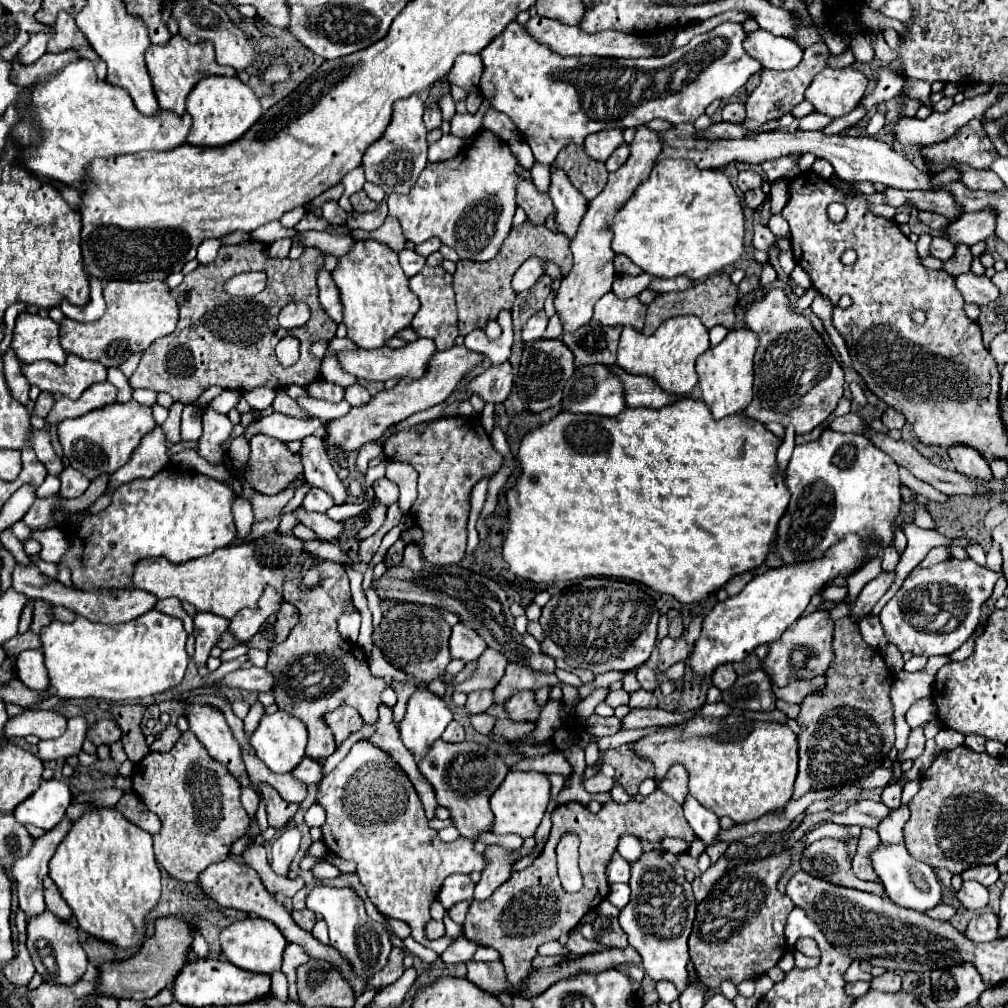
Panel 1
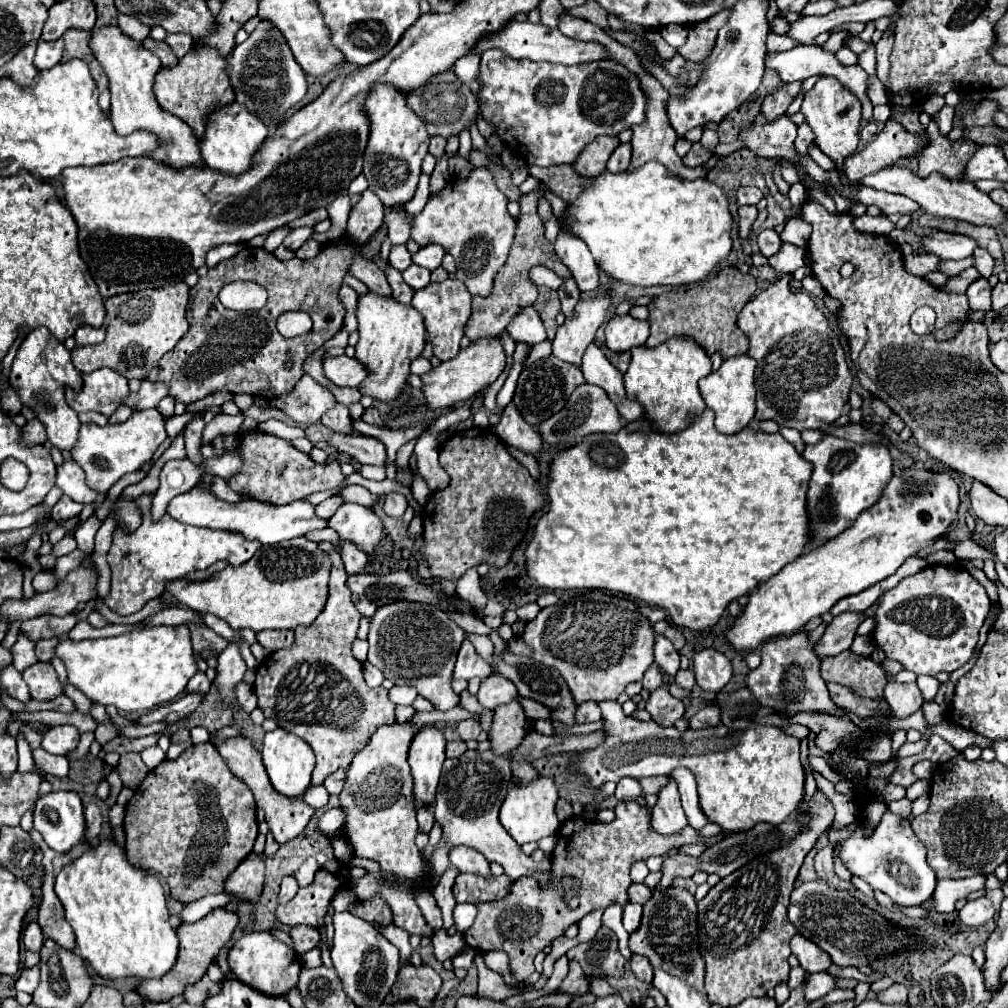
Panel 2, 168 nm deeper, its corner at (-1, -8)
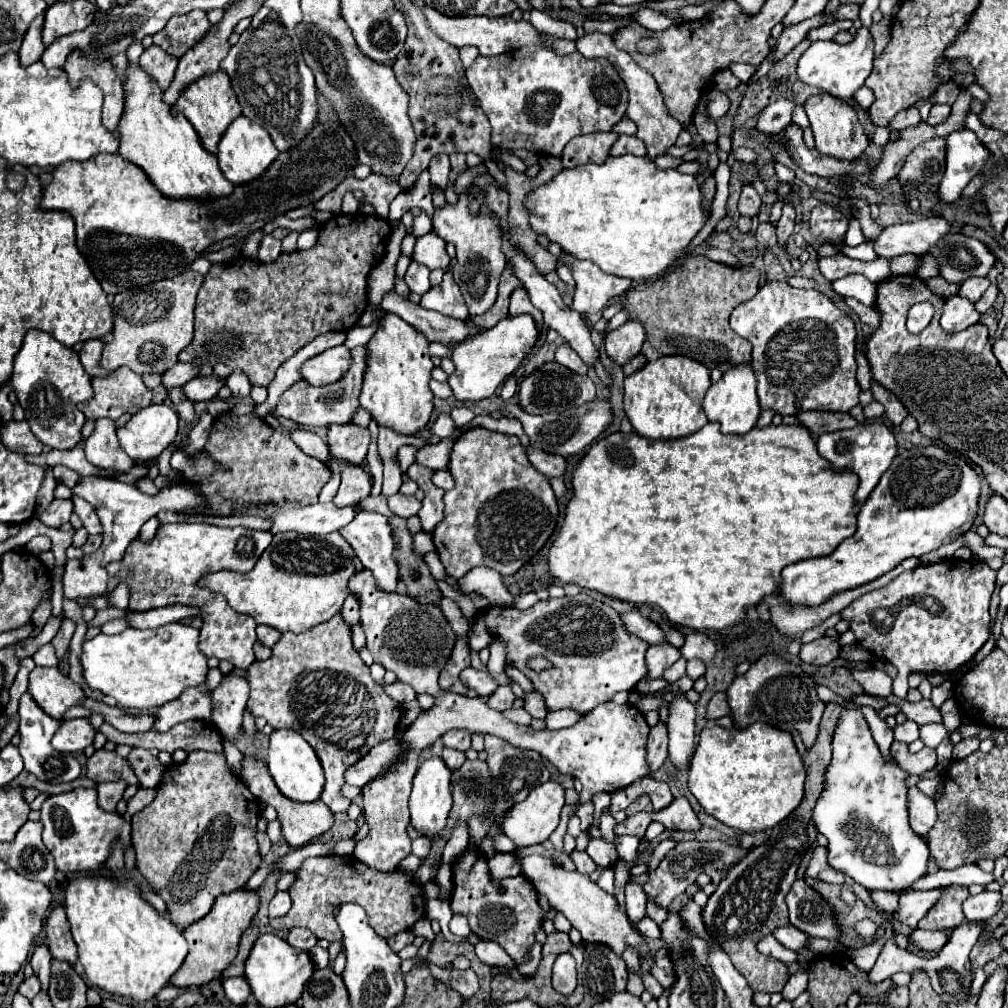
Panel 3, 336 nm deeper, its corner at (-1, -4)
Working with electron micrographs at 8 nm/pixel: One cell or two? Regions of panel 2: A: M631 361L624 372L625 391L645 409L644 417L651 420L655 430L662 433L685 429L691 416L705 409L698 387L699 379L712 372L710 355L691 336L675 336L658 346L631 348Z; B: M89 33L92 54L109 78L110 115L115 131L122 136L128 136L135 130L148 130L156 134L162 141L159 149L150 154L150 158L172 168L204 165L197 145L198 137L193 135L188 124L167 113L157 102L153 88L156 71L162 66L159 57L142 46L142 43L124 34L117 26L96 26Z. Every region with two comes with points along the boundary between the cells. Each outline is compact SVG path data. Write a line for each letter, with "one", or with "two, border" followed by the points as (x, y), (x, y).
A: one
B: one

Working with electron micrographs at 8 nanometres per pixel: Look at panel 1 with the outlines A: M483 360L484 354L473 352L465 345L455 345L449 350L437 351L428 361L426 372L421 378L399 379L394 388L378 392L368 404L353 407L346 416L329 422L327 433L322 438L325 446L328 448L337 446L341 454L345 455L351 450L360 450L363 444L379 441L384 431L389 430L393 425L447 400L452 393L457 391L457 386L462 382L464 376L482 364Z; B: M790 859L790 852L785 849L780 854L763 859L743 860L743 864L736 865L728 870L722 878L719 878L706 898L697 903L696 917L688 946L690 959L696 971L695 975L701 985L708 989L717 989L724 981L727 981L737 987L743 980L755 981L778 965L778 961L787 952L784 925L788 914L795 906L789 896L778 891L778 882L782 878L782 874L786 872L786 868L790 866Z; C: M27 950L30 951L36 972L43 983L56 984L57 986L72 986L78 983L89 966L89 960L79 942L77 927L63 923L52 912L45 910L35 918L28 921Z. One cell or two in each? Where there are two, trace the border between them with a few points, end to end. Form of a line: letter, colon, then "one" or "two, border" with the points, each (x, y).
A: one
B: one
C: one

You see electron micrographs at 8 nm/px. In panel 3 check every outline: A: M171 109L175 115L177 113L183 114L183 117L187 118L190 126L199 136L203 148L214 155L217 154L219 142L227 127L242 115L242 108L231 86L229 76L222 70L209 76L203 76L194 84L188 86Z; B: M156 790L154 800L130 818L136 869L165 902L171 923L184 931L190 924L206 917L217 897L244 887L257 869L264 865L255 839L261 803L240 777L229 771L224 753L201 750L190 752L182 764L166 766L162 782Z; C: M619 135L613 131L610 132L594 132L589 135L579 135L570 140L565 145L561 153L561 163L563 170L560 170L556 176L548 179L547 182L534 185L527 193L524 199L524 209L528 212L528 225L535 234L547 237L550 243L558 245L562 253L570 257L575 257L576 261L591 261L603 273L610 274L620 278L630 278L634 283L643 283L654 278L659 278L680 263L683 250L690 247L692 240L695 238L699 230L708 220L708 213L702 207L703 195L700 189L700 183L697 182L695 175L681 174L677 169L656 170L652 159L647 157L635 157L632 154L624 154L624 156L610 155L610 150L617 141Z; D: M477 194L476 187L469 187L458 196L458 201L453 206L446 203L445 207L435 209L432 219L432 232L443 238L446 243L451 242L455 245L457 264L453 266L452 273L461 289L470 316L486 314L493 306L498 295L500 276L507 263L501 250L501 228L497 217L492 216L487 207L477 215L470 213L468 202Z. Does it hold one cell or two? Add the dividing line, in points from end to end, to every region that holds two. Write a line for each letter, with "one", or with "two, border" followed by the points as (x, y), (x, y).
A: one
B: one
C: two, border (610, 155), (601, 162), (587, 162), (564, 168)
D: one

